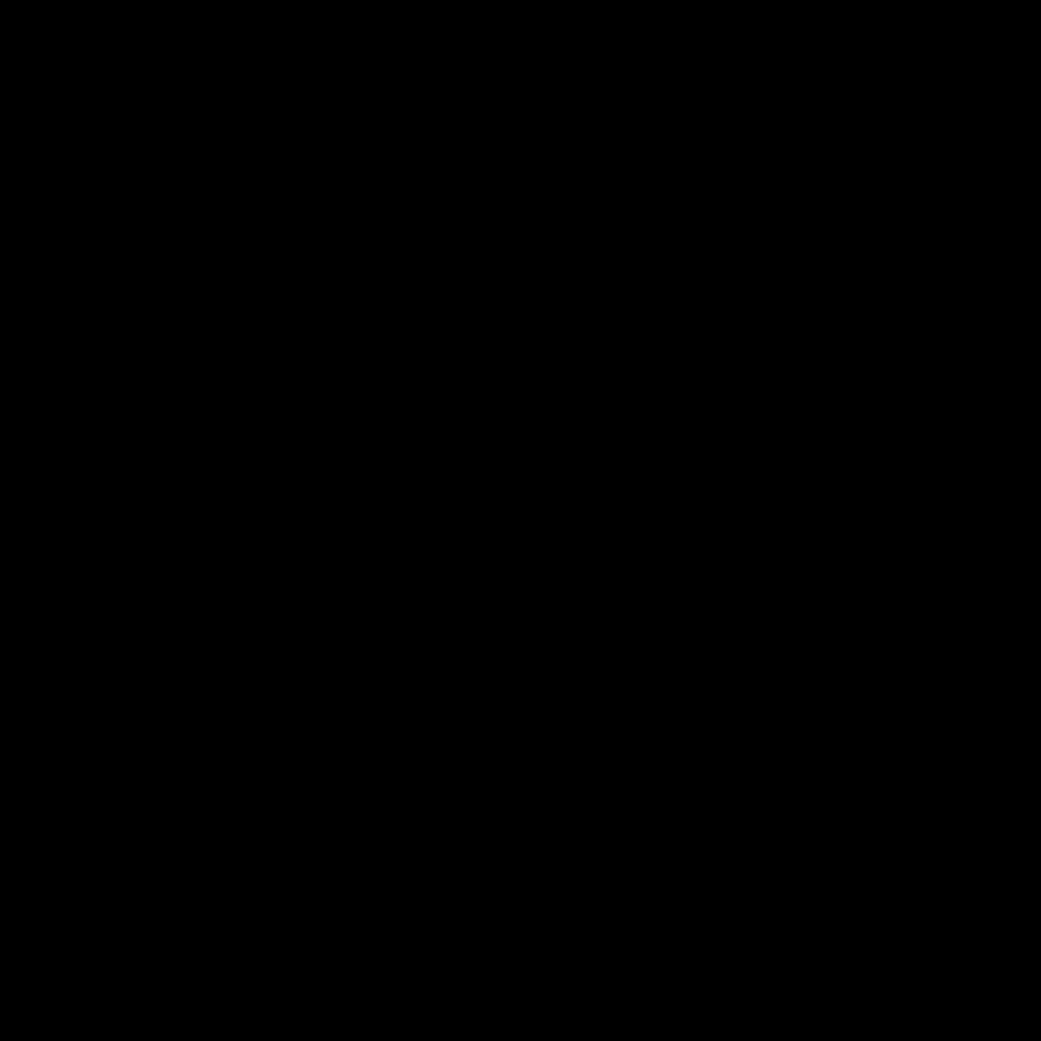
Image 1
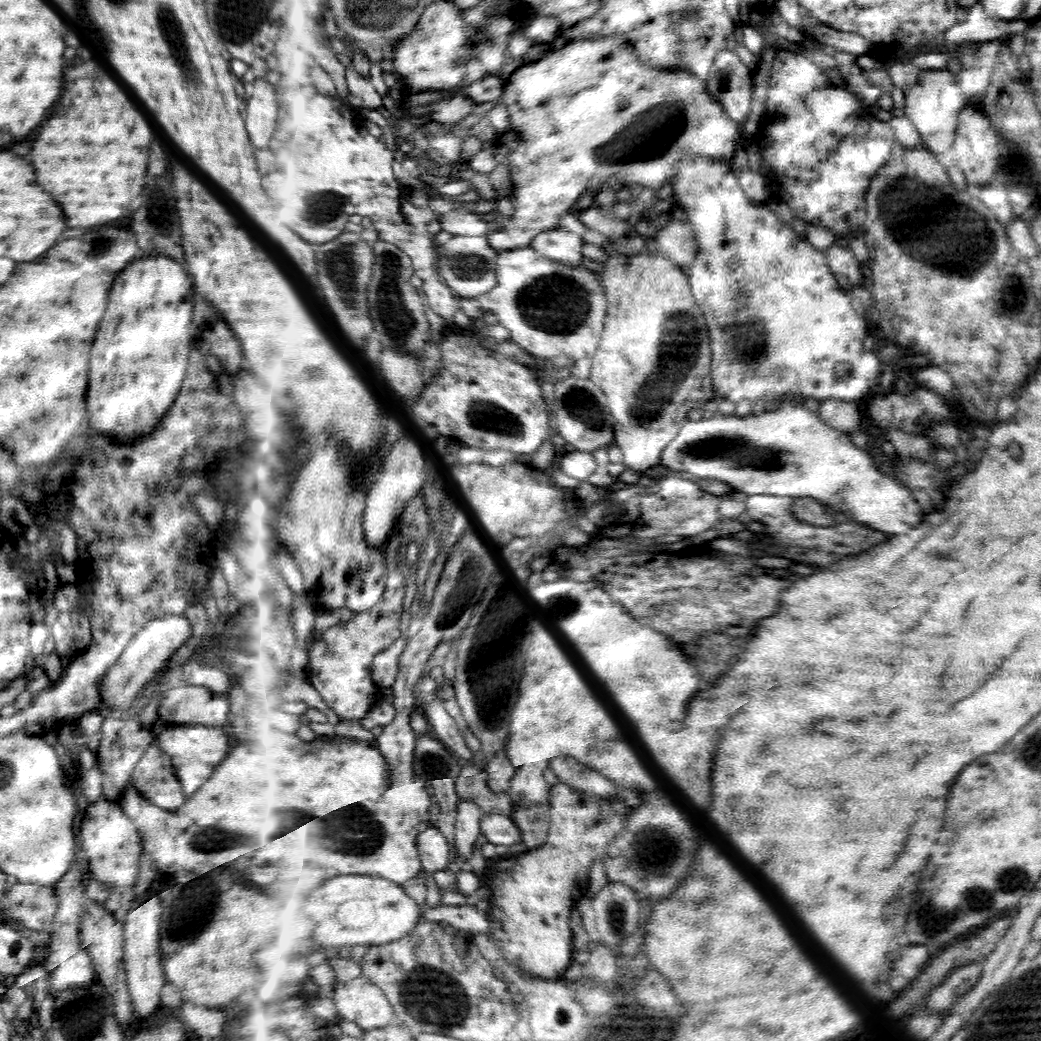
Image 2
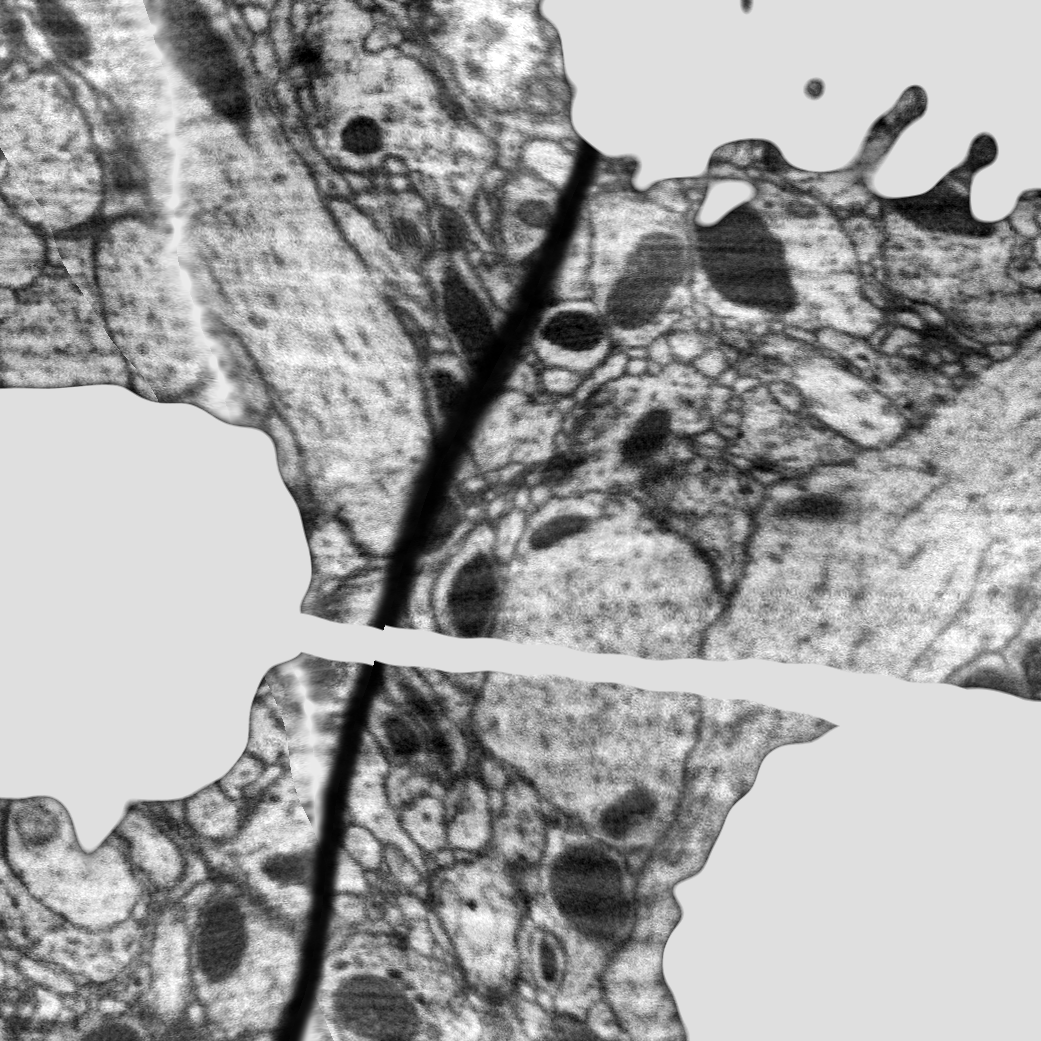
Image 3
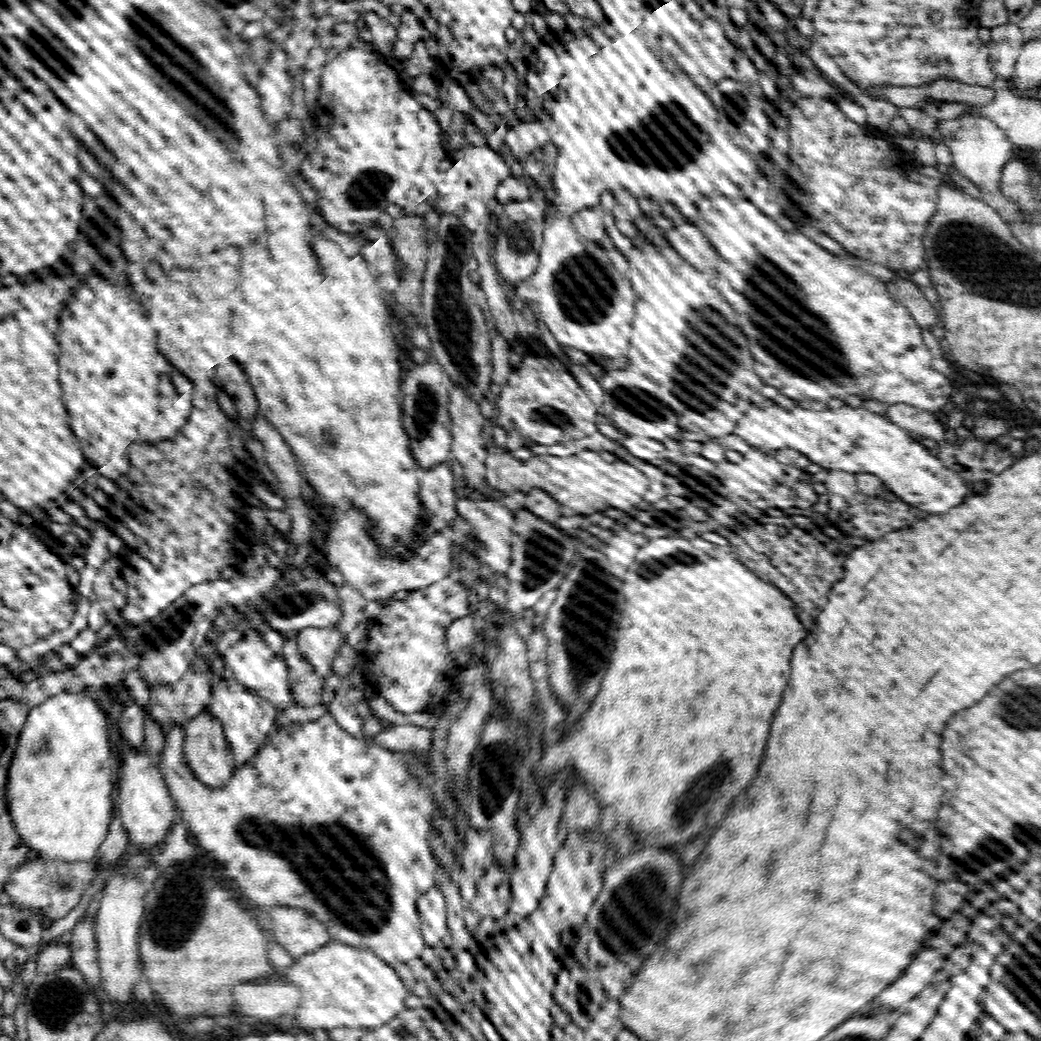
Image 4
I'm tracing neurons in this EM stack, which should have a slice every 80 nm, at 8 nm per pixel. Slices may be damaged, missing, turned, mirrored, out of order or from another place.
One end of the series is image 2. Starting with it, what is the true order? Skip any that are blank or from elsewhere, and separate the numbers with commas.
2, 4, 3

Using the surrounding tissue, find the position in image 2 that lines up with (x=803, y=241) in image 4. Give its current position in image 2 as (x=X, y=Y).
(x=769, y=216)

